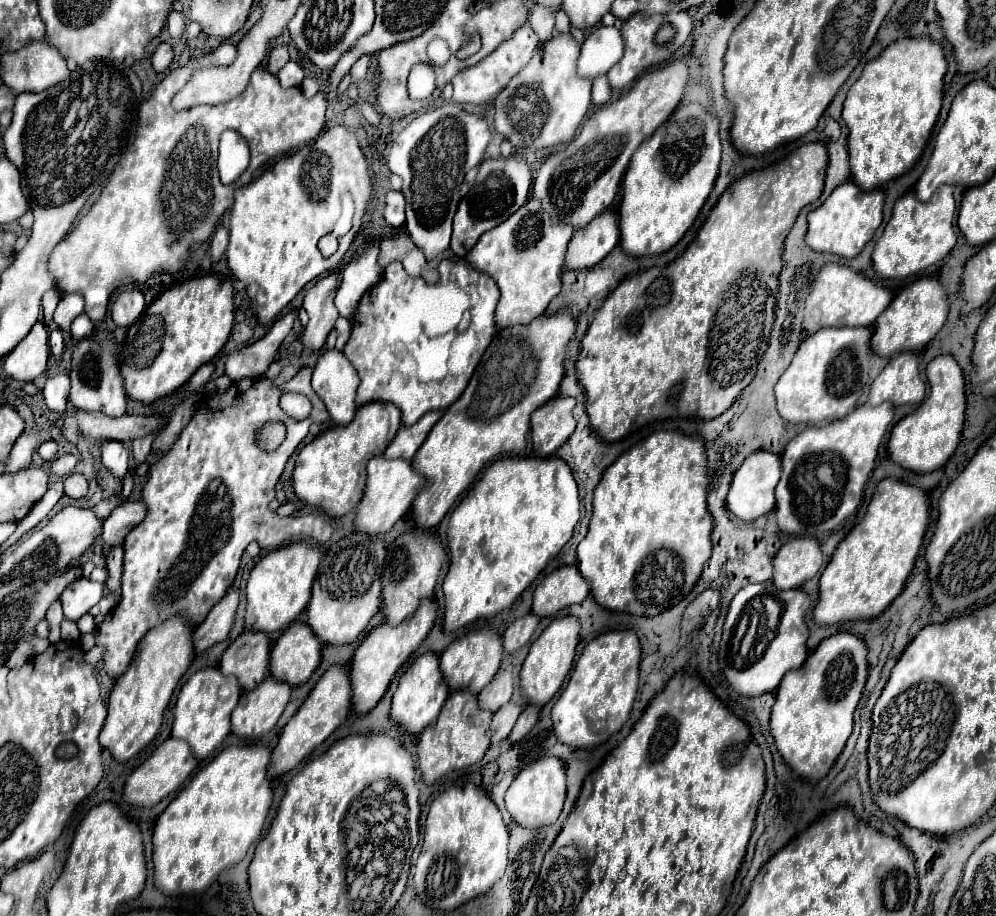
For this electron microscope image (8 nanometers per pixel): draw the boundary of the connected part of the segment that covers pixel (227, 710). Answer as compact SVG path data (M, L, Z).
M207 667L193 673L179 691L171 735L177 739L185 739L197 759L207 759L207 755L211 755L229 735L229 719L240 697L241 688L237 679L221 675L217 667Z

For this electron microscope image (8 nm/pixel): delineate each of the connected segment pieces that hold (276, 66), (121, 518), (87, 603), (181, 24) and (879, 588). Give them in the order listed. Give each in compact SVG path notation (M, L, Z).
M277 45L269 53L269 65L267 67L271 73L279 73L287 61L289 61L289 49L285 45Z
M127 501L111 511L111 515L103 521L103 543L107 547L119 547L125 539L125 535L141 523L145 517L145 505L139 501Z
M77 579L61 593L61 607L67 621L78 621L103 597L103 585L91 579Z
M171 11L169 17L167 17L167 33L171 37L181 37L183 29L185 29L185 17L183 17L183 13Z
M883 479L867 507L865 517L839 543L833 559L819 579L819 603L813 619L819 625L835 625L851 619L873 619L903 591L915 565L929 525L927 493L899 479Z

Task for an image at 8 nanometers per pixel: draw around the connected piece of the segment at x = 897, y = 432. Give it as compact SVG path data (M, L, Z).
M939 355L935 357L927 369L927 383L929 395L927 399L907 417L903 417L893 429L889 437L889 455L891 459L915 473L931 473L943 467L949 457L955 453L957 445L961 443L961 431L965 421L965 379L959 363L953 355Z

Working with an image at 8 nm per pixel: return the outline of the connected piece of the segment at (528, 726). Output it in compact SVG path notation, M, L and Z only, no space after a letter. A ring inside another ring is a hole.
M527 705L527 707L523 709L523 713L519 715L519 719L517 719L513 731L509 733L509 741L511 741L511 743L521 741L521 739L535 727L535 723L537 723L537 719L539 719L539 711L541 711L541 709L539 709L537 705Z

